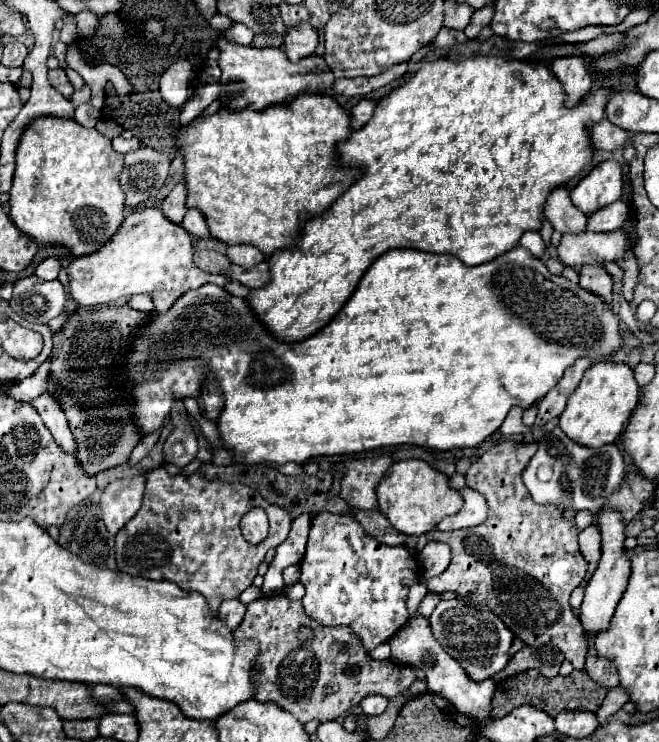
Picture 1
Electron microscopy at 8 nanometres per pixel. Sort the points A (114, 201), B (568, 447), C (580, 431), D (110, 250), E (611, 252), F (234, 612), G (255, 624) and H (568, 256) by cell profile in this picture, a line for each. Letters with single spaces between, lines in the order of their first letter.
A
B
C
D
E H
F
G

